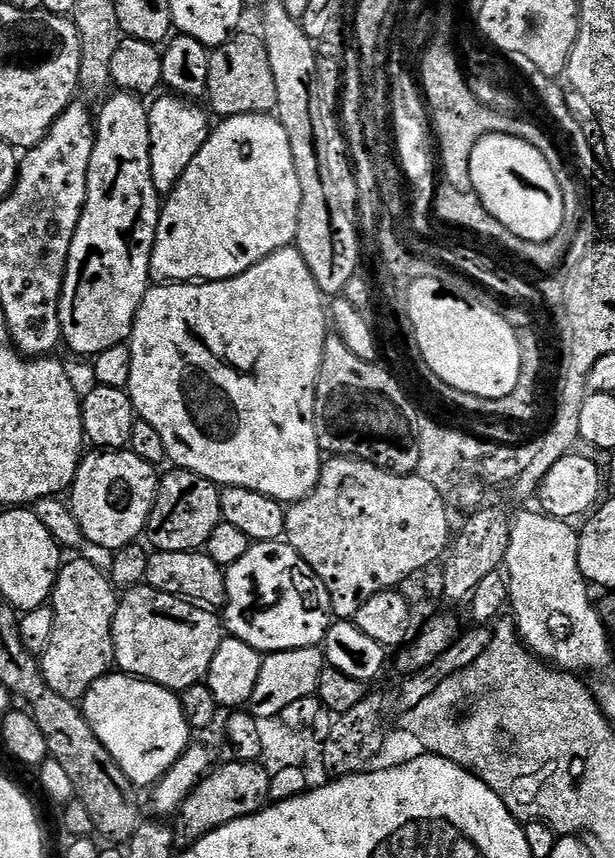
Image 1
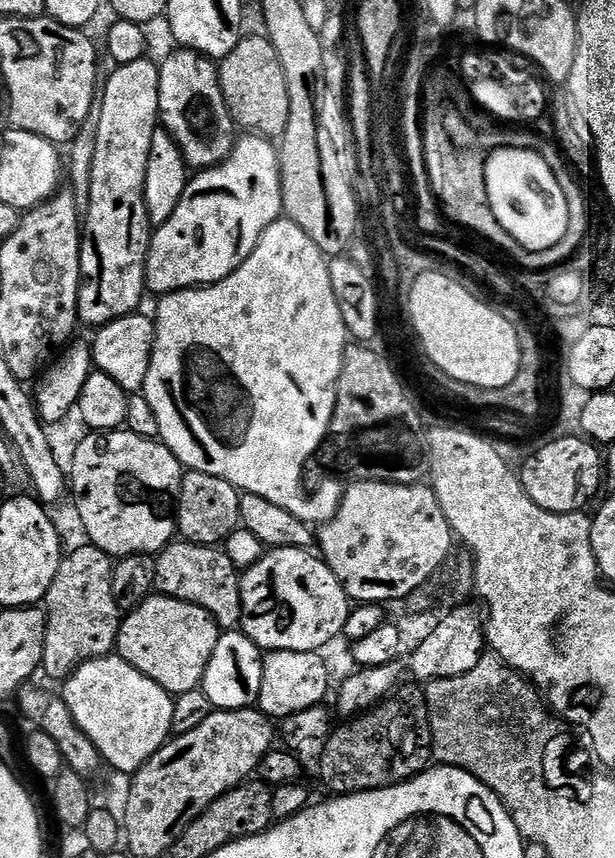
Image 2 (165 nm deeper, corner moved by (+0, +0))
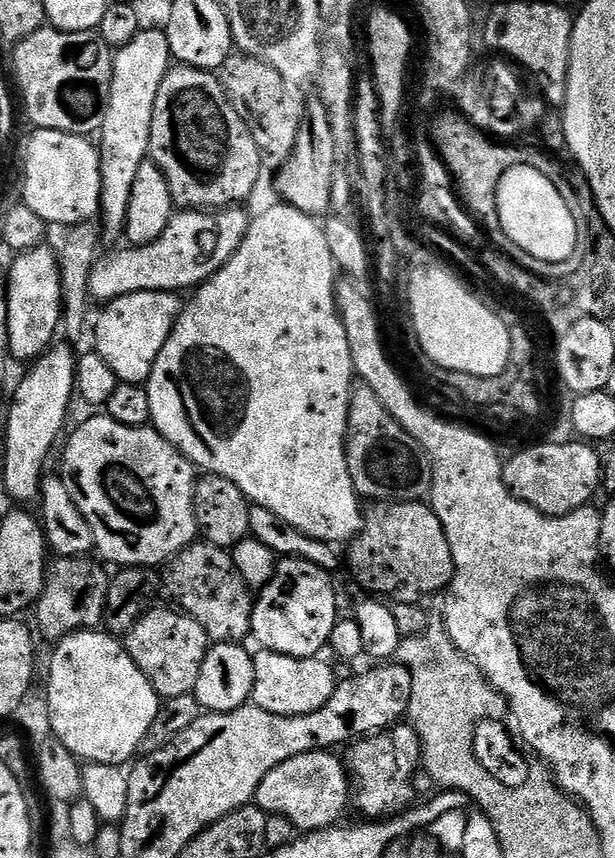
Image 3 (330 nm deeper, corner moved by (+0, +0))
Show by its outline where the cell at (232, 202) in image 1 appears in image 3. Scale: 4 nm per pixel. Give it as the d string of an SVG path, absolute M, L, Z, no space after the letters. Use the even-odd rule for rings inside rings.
M233 206L231 208L222 208L216 211L208 210L180 210L175 213L170 222L170 226L166 226L166 230L162 230L162 238L158 238L154 242L150 242L141 248L135 246L124 246L121 252L112 252L108 257L97 259L96 263L92 266L92 273L88 275L88 291L100 299L100 302L107 302L115 300L118 296L125 296L126 294L134 294L135 292L175 292L177 294L183 293L183 288L189 290L195 289L197 286L209 280L210 277L216 274L216 271L226 266L226 262L230 262L230 258L238 250L238 246L244 241L244 235L248 232L248 225L250 223L249 213L244 213L245 209L240 206Z

